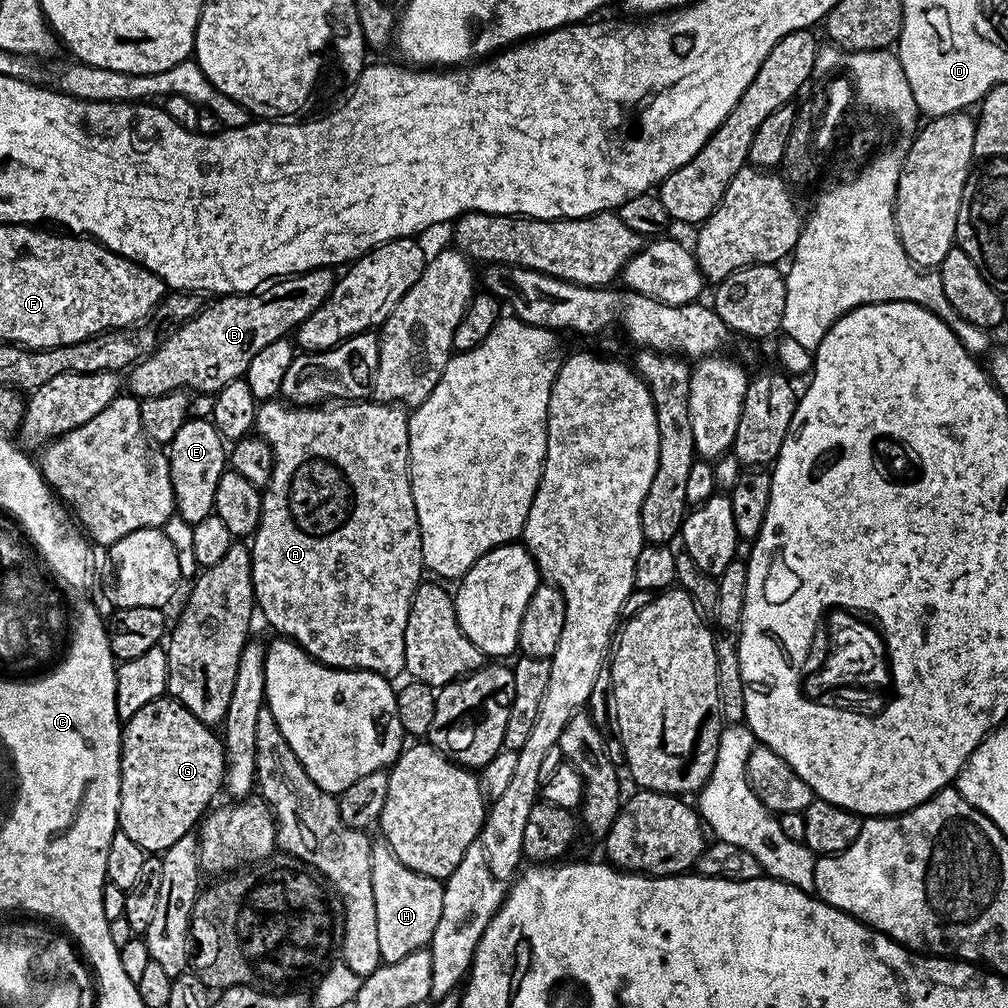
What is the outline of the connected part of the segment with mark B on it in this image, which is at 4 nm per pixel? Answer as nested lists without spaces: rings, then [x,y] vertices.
[[[331,267],[316,268],[312,272],[302,272],[298,276],[285,276],[267,286],[261,287],[255,292],[247,294],[224,294],[212,305],[201,307],[200,313],[190,322],[186,322],[178,330],[174,330],[169,336],[164,337],[150,355],[143,360],[137,360],[126,372],[126,388],[131,395],[137,398],[154,398],[162,394],[191,390],[197,392],[220,391],[222,386],[241,379],[244,372],[250,366],[250,358],[258,354],[258,350],[270,346],[270,342],[278,342],[289,334],[295,333],[322,302],[334,290],[338,276]]]

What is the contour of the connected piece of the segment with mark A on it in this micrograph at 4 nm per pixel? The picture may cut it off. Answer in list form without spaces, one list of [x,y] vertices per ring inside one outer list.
[[[283,399],[265,400],[256,409],[255,435],[272,448],[274,466],[272,480],[263,489],[260,501],[260,524],[250,540],[252,553],[252,595],[255,607],[276,631],[277,637],[292,640],[307,656],[331,668],[355,668],[357,672],[376,672],[379,676],[395,678],[404,672],[406,662],[406,618],[417,588],[426,569],[422,558],[422,534],[418,514],[414,510],[412,475],[408,472],[409,413],[399,404],[382,404],[371,399],[332,402],[327,406],[293,406]]]

